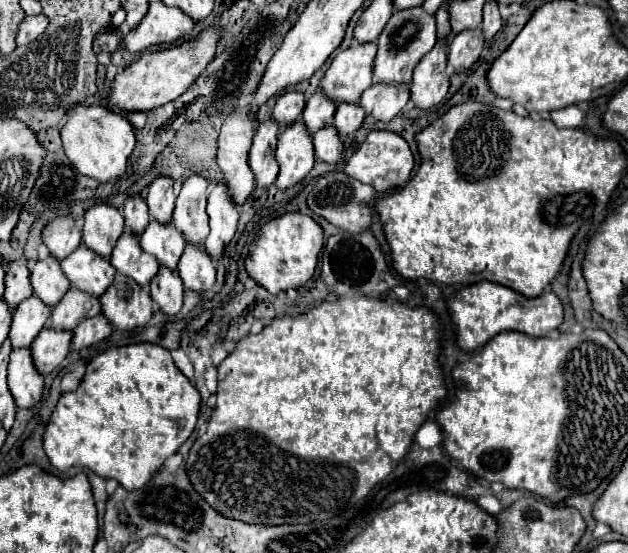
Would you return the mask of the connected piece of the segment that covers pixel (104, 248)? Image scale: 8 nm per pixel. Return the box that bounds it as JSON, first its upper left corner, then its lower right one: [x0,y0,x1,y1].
[83,203,123,257]

